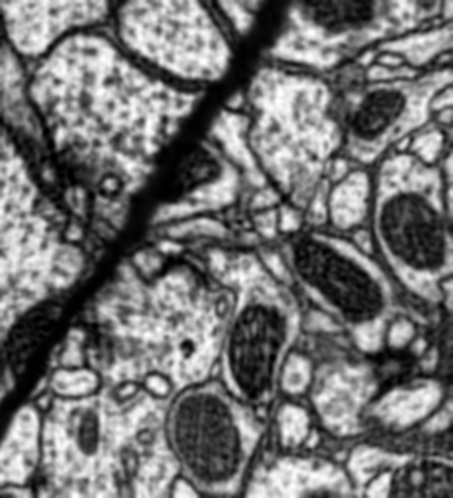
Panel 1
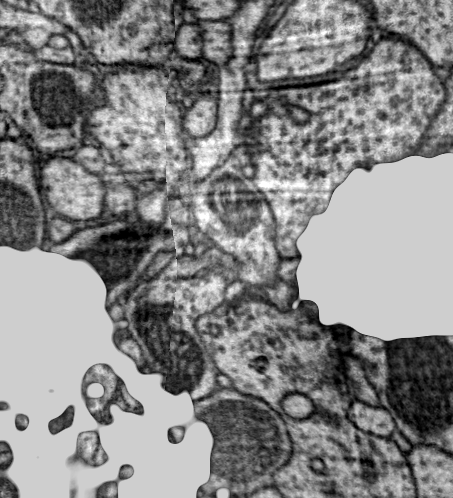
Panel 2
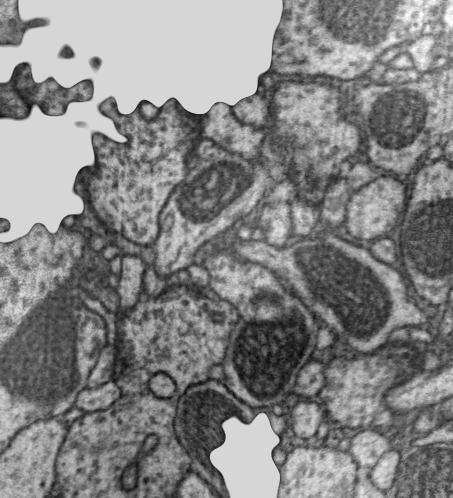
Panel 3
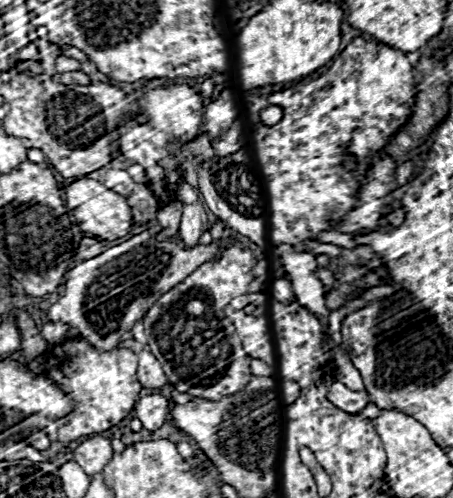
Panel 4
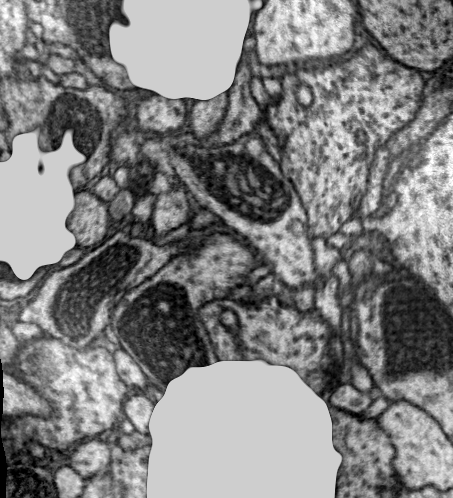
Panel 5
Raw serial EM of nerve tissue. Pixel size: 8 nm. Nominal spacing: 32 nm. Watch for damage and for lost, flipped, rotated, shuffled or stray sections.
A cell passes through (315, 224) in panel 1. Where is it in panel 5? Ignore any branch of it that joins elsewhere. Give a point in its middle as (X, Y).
(120, 205)

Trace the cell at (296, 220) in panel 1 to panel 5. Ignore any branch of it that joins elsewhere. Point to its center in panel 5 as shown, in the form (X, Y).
(143, 207)

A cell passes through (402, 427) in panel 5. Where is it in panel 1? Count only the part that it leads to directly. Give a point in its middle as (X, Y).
(5, 452)

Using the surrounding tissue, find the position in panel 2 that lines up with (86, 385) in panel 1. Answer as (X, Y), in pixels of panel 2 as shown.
(363, 420)

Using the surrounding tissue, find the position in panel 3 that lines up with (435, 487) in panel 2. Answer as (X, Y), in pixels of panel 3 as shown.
(35, 464)

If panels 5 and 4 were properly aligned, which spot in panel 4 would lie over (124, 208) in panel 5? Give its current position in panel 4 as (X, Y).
(148, 207)

